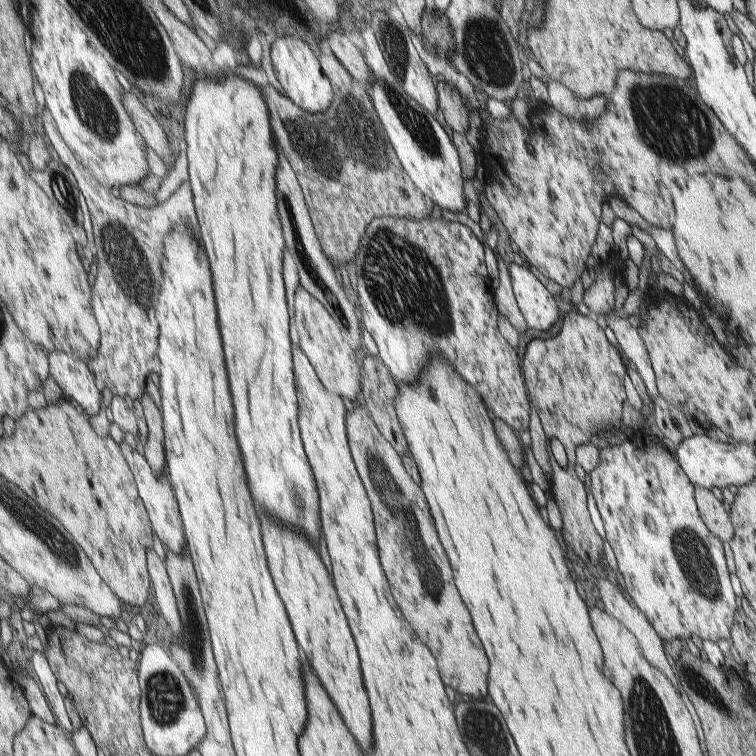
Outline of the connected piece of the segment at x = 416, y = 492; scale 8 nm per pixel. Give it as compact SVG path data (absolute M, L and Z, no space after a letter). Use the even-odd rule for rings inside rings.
M359 401L351 404L345 414L345 430L357 475L361 480L365 478L366 490L370 491L367 496L375 524L377 554L383 574L389 578L389 590L393 590L395 604L401 606L403 614L407 612L405 620L417 630L421 642L429 646L441 682L465 696L485 696L487 658L471 626L469 612L453 586L451 570L433 530L433 519L421 484L415 484L407 476L397 452L377 431Z

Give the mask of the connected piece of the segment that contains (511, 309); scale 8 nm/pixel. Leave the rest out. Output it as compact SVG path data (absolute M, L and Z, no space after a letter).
M497 249L493 252L497 262L497 288L494 289L493 299L496 310L499 310L503 316L509 321L509 324L516 329L517 332L523 332L526 329L525 320L521 317L520 311L516 306L512 289L510 286L510 279L508 276L508 269L497 253Z

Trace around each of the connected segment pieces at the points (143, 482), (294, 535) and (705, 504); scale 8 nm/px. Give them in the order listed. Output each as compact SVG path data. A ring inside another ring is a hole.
M122 443L121 446L125 459L129 462L129 467L133 472L138 492L147 508L155 535L160 539L166 550L171 550L176 554L183 555L188 543L187 540L185 540L186 535L183 528L184 523L180 514L180 507L168 474L161 473L159 475L153 471L144 454L137 452L137 450L131 448L129 444Z
M265 518L259 520L261 522L261 530L265 530L265 558L269 558L269 569L273 570L273 582L277 582L277 590L281 590L281 598L285 598L285 610L289 610L288 622L293 622L292 634L297 634L297 644L300 646L302 654L307 658L307 664L311 666L311 672L317 676L317 680L328 694L328 698L335 704L337 713L344 722L344 726L353 730L353 738L357 738L357 746L361 746L361 750L365 750L365 754L371 750L373 744L373 736L371 736L371 714L369 714L369 704L367 704L367 696L365 696L365 688L361 682L361 674L359 674L359 660L357 660L357 652L349 634L349 628L345 624L345 616L341 612L341 606L337 602L333 584L317 556L317 552L311 548L308 539L296 531L285 530L285 526L281 528L281 524L271 522Z
M693 486L694 502L705 527L719 540L729 541L733 537L733 530L728 514L709 489Z

